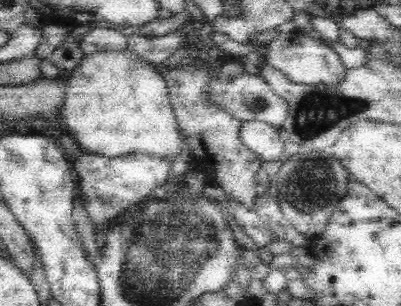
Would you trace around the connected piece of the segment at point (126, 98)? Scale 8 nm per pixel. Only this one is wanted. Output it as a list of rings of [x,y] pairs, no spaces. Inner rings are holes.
[[[130,50],[121,53],[100,51],[85,56],[68,77],[69,83],[60,120],[65,125],[66,132],[80,145],[80,152],[104,157],[146,154],[166,159],[170,164],[182,154],[183,138],[169,99],[166,81],[157,66],[136,57]]]

